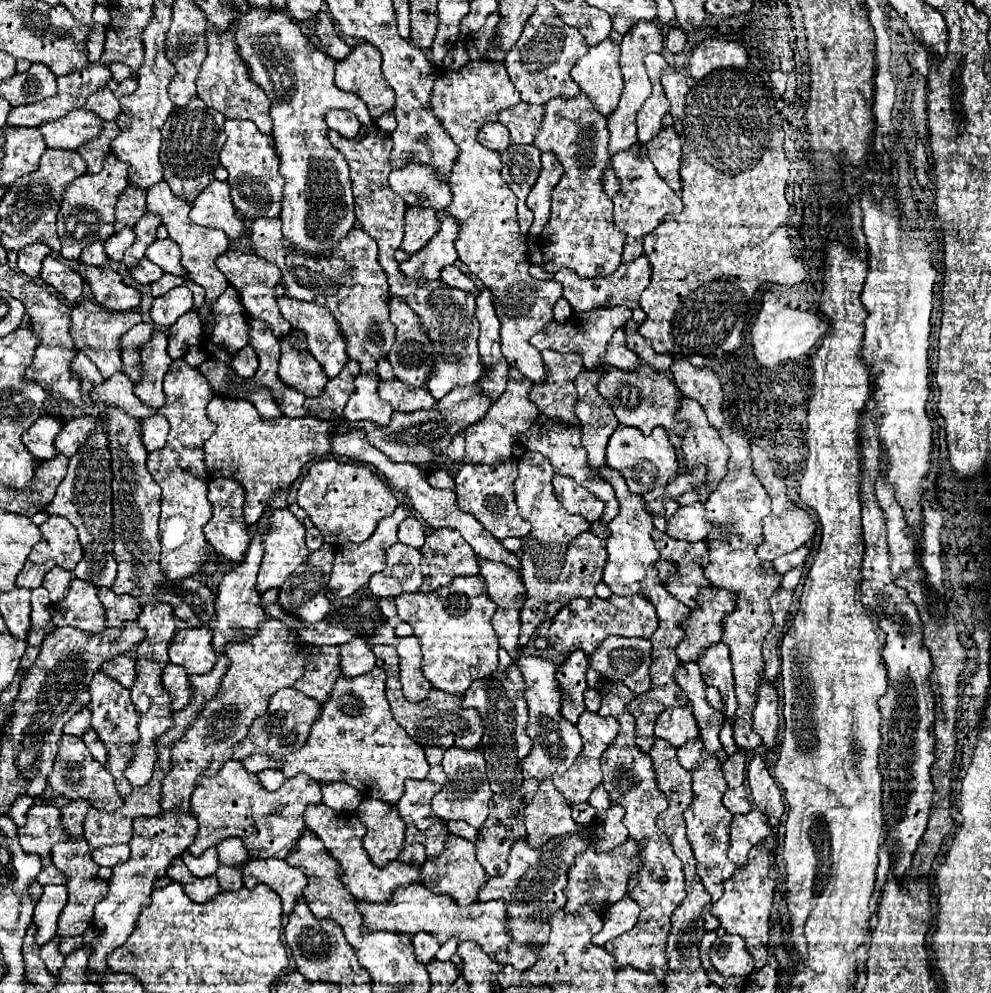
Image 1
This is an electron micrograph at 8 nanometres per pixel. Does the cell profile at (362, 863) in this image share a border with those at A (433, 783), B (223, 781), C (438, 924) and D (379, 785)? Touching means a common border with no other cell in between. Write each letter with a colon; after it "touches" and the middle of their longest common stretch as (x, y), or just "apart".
A: apart
B: touches (305, 809)
C: touches (388, 896)
D: apart

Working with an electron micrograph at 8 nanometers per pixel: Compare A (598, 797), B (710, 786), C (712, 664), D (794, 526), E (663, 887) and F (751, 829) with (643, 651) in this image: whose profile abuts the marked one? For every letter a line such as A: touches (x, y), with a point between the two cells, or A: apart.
A: apart
B: apart
C: apart
D: apart
E: touches (622, 683)
F: apart

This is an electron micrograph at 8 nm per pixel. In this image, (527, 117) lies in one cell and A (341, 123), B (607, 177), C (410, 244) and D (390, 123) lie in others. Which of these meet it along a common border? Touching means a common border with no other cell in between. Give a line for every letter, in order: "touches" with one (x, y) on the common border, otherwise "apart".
A: apart
B: apart
C: apart
D: apart

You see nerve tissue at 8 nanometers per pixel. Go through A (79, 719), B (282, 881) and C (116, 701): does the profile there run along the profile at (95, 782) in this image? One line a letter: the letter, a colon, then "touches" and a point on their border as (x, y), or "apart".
A: touches (72, 735)
B: apart
C: touches (114, 779)

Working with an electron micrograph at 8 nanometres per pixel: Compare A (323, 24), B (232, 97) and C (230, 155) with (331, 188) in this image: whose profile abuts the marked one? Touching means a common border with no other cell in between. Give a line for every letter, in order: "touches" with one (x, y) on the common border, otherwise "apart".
A: touches (330, 56)
B: touches (252, 80)
C: touches (282, 177)

